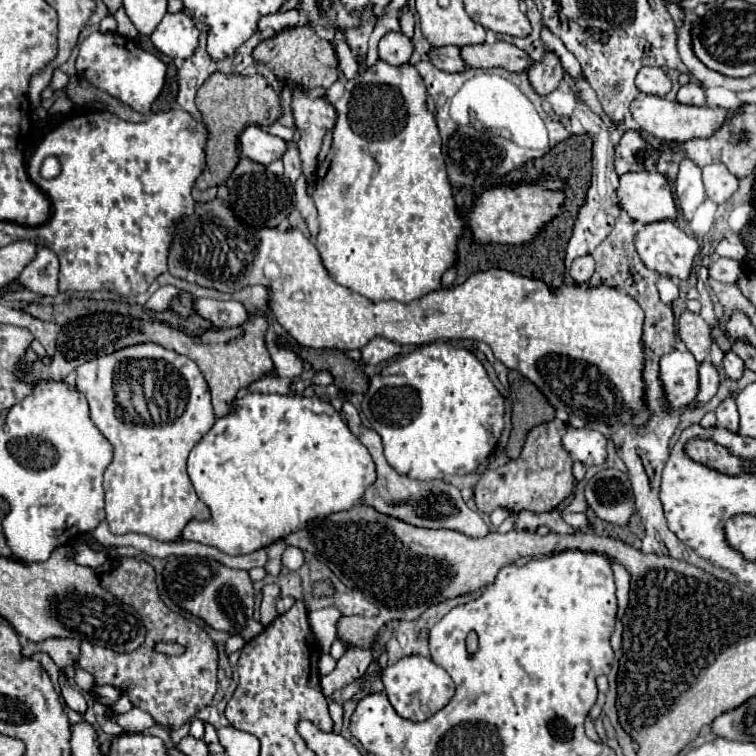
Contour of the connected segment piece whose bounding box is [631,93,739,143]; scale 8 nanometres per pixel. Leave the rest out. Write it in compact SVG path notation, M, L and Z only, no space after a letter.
M641 93L633 103L631 103L631 115L633 121L639 125L641 131L663 139L663 141L689 141L695 137L707 139L715 133L715 129L721 127L725 117L731 117L739 109L721 109L721 107L693 107L693 105L681 105L681 103L671 103L663 97L657 95L645 95Z

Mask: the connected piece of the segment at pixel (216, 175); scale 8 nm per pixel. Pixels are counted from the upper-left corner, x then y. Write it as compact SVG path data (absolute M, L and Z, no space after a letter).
M213 73L197 93L197 107L203 115L203 123L209 129L207 141L207 167L197 179L197 189L209 189L223 185L233 169L239 163L239 133L247 125L273 125L281 117L279 93L273 93L273 87L267 83L263 75L255 77L237 77L237 75L221 75Z

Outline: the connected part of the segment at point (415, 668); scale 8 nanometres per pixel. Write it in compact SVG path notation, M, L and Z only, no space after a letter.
M381 655L379 663L381 663L381 673L383 673L381 677L385 683L387 697L393 705L393 709L405 719L411 719L411 721L429 719L433 713L437 713L441 707L445 707L455 693L453 679L433 659L427 659L421 655L411 655L411 657L403 657L395 665L387 667L387 657Z

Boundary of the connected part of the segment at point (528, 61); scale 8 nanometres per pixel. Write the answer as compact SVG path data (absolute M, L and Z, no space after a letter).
M497 41L495 45L469 45L461 49L461 55L469 67L501 67L511 73L523 73L535 63L525 51L505 41Z

